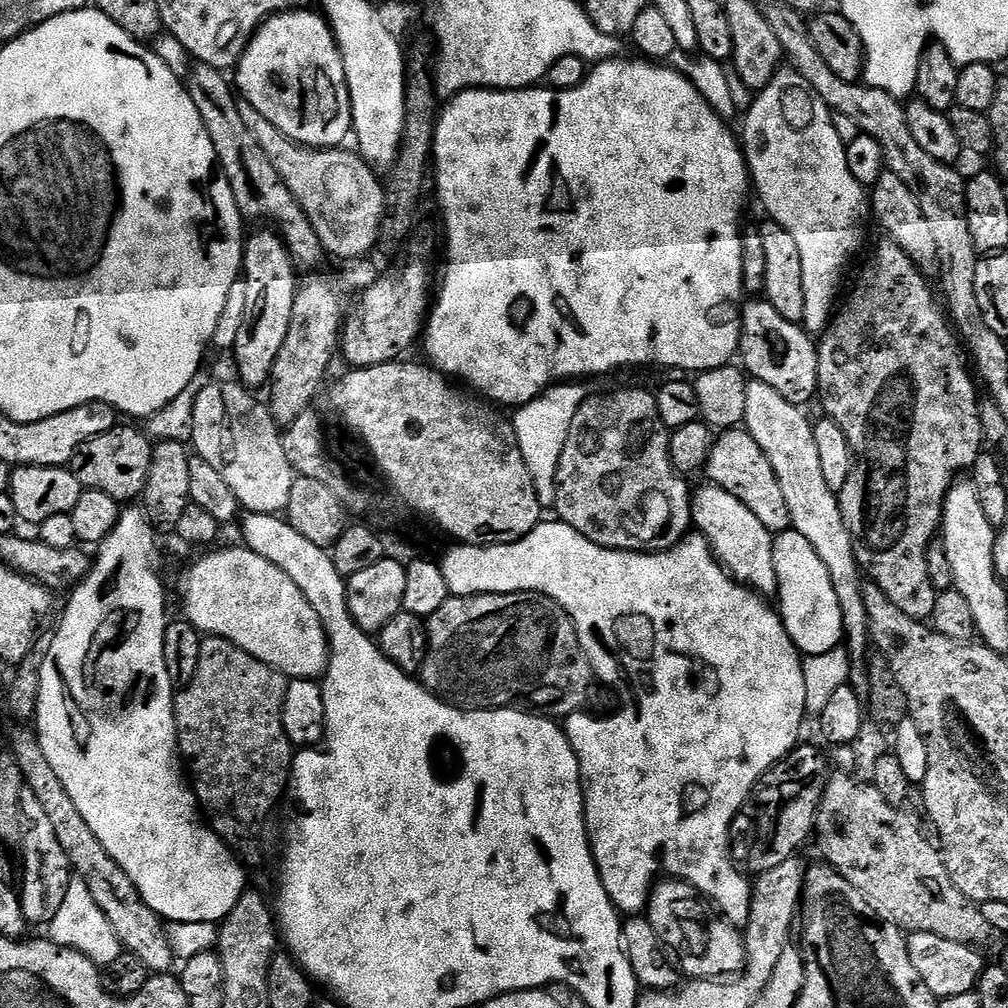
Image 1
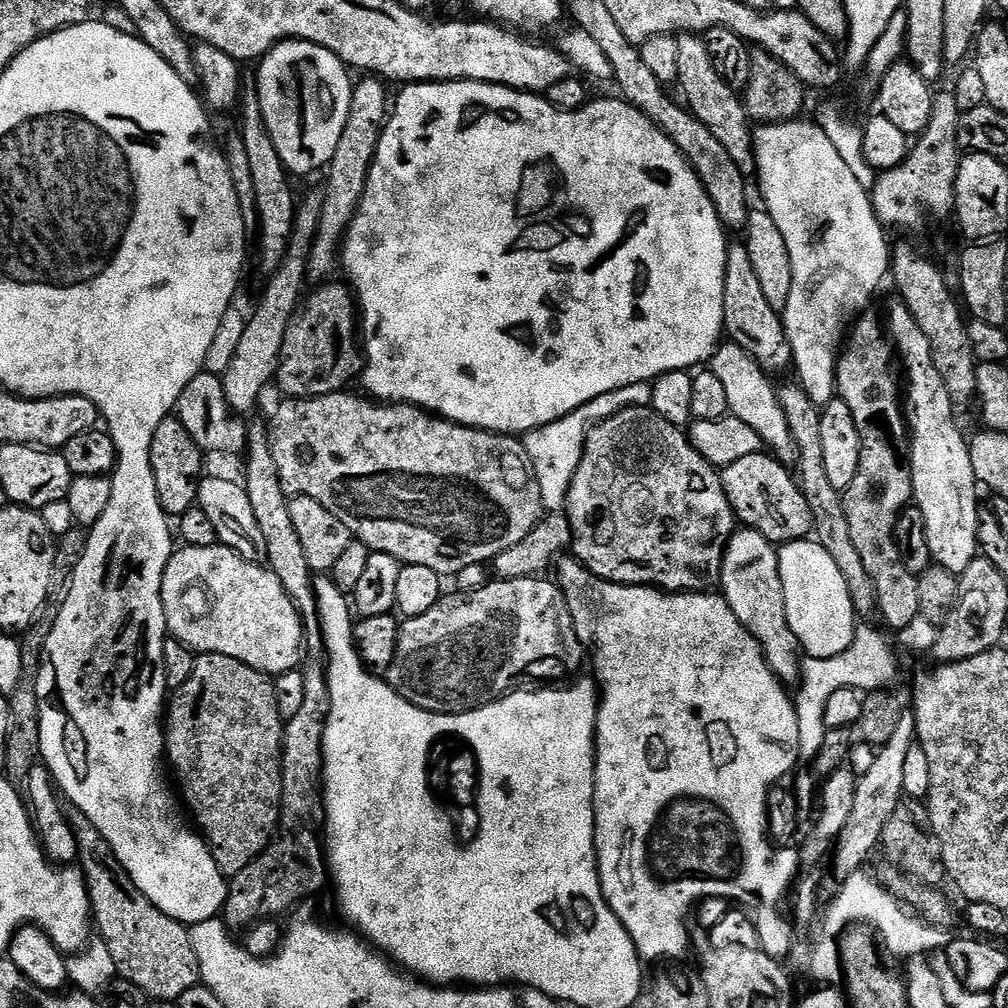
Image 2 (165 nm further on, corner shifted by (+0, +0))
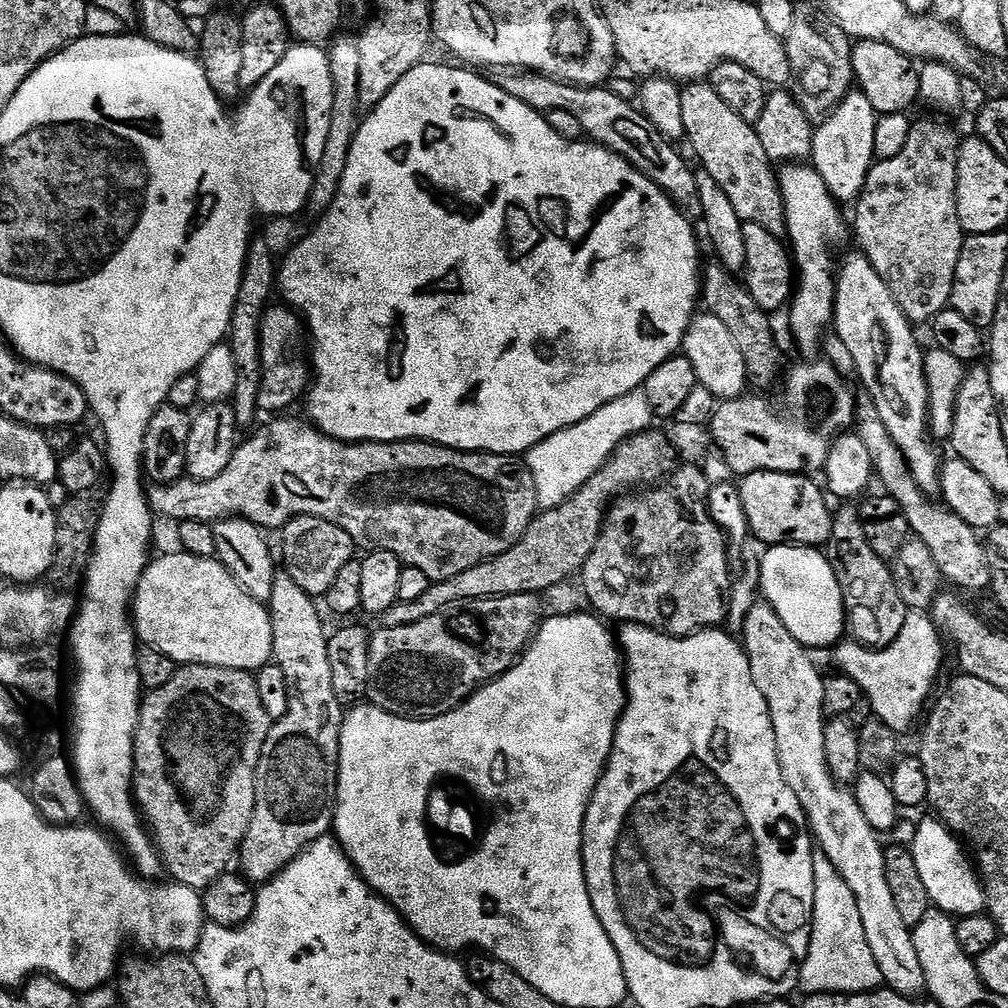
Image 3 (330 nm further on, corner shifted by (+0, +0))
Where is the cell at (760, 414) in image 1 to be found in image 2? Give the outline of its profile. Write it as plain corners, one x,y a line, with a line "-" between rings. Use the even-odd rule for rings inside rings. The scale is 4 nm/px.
731,342
721,343
712,355
710,361
710,371
722,382
723,388
726,389
726,402
728,411
733,416
737,416
758,438
764,440
764,448
771,455
775,456
781,464
792,466
796,463
796,443
790,432
790,422
786,420
786,414
780,405
780,398
777,389
772,389
769,373
765,372
757,360
742,346

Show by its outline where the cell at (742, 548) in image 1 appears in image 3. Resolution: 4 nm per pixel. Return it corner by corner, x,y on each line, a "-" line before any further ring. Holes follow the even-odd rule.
757,602
754,610
750,610
742,633
742,643
744,653
750,658
750,674
754,674
754,686
758,686
758,690
762,690
762,698
766,698
766,706
774,726
774,738
778,742
778,762
782,766
782,774
790,790
794,790
802,810
808,815
808,827
819,851
829,858
834,864
834,870
854,892
858,914
862,914
862,930
866,930
866,942
870,942
870,954
874,954
874,962
878,962
878,970
882,970
884,984
903,996
919,997
925,991
922,965
918,960
918,951
914,950
913,929
898,914
894,896
887,885
884,873
885,845
880,845
881,837
870,826
870,822
866,822
855,795
849,789
847,792
844,789
847,787
841,786
830,774
830,766
826,766
826,713
822,702
824,676
808,657
811,656
809,649
800,644
798,638
790,634
790,630
786,630
782,618
778,618
776,611
767,602

